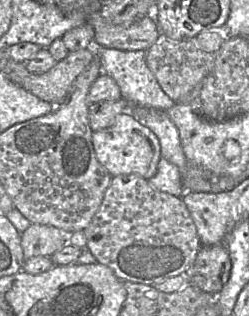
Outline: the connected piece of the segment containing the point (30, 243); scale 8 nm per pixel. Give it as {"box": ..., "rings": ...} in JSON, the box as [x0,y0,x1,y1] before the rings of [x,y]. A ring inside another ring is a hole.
{"box":[21,223,69,260],"rings":[[[32,223],[21,234],[25,260],[36,256],[51,257],[67,245],[68,240],[69,235],[54,226]]]}

